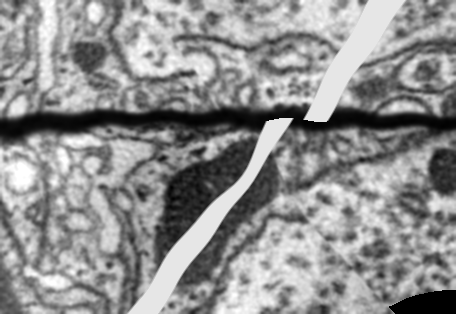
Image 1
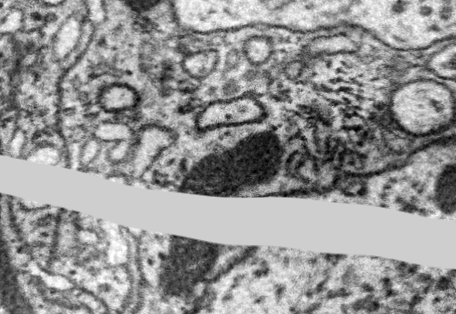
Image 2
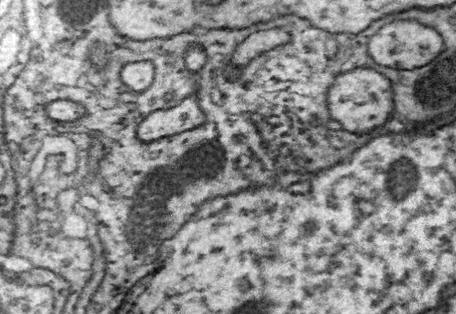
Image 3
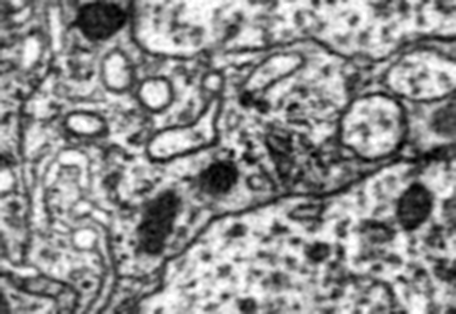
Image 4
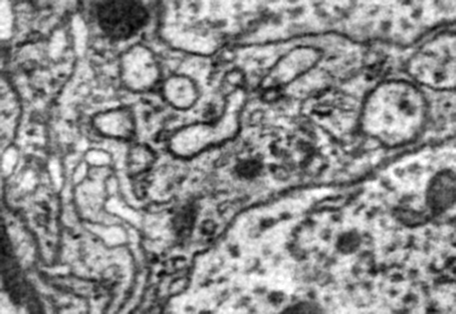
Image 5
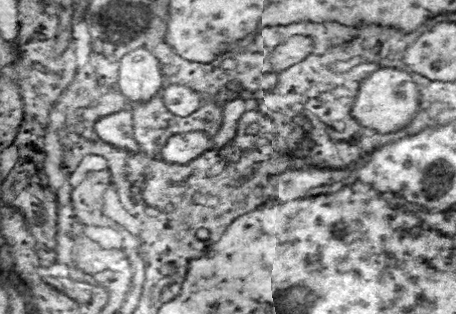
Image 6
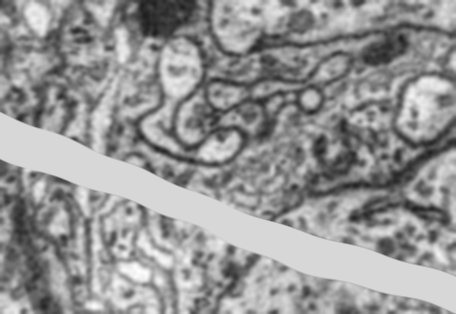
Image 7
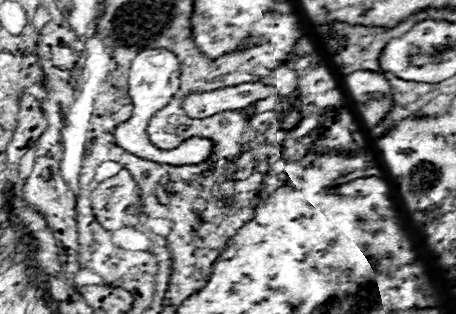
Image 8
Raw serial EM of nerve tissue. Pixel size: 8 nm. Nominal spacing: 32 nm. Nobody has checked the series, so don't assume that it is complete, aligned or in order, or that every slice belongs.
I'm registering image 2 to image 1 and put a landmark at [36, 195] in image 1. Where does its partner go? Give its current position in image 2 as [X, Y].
[47, 212]

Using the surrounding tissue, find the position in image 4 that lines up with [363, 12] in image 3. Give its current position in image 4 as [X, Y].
[383, 41]

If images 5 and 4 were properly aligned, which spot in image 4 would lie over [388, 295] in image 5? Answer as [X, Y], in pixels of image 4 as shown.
[357, 306]

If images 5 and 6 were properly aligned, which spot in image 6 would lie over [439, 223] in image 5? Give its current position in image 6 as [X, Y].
[431, 214]

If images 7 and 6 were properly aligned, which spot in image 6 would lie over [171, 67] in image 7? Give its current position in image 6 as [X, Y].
[129, 75]

